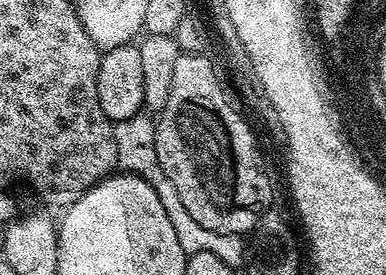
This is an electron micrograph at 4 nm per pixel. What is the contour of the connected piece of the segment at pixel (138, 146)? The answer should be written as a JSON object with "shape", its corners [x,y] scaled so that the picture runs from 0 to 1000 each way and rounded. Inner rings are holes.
{"shape":[[[358,418],[339,433],[293,444],[298,491],[298,549],[303,553],[303,615],[334,636],[352,636],[391,665],[402,709],[412,709],[412,738],[422,738],[422,767],[433,767],[433,796],[443,796],[443,825],[453,825],[453,855],[464,855],[464,898],[474,898],[479,924],[505,920],[516,902],[510,858],[516,836],[505,796],[474,753],[464,709],[453,709],[453,680],[443,680],[443,651],[422,636],[422,607],[412,593],[412,564],[402,564],[402,476],[407,473],[399,429],[386,418]]]}

